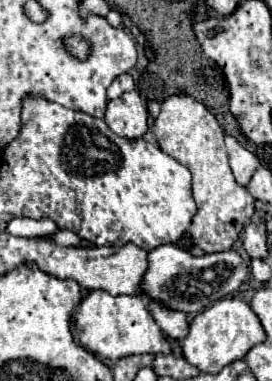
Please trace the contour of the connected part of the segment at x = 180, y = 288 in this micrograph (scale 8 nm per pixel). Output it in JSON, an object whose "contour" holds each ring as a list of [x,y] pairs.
{"contour":[[[160,245],[148,253],[148,271],[142,281],[144,295],[148,299],[156,299],[170,309],[178,309],[184,313],[198,313],[218,299],[234,293],[246,279],[248,265],[236,251],[210,253],[202,257],[192,257],[188,251],[176,245]]]}

